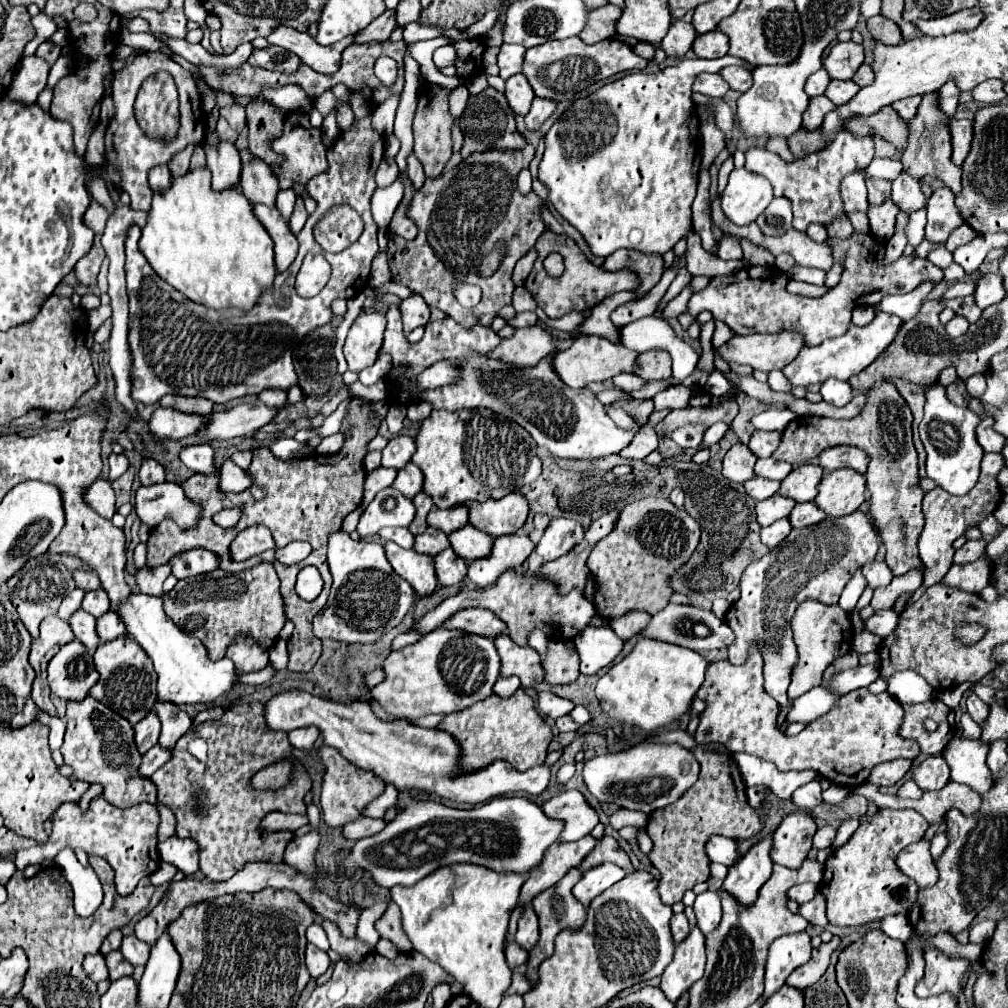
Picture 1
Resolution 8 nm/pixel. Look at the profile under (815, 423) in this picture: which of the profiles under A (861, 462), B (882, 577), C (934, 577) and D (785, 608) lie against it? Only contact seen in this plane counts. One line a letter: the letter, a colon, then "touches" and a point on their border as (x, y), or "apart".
A: touches (850, 445)
B: touches (889, 568)
C: touches (921, 531)
D: touches (875, 526)

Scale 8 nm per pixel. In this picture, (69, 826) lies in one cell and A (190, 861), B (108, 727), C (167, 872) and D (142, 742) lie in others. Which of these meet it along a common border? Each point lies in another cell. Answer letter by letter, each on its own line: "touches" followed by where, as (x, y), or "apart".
A: touches (158, 852)
B: touches (128, 806)
C: touches (156, 869)
D: apart

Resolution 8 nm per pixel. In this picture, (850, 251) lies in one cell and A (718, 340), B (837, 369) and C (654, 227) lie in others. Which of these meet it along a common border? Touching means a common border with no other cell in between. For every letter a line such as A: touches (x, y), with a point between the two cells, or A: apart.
A: touches (726, 325)
B: touches (829, 338)
C: touches (729, 273)

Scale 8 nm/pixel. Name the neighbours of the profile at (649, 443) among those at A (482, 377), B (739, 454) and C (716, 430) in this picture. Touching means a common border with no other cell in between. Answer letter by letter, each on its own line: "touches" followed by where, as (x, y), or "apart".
A: touches (630, 442)
B: apart
C: apart

